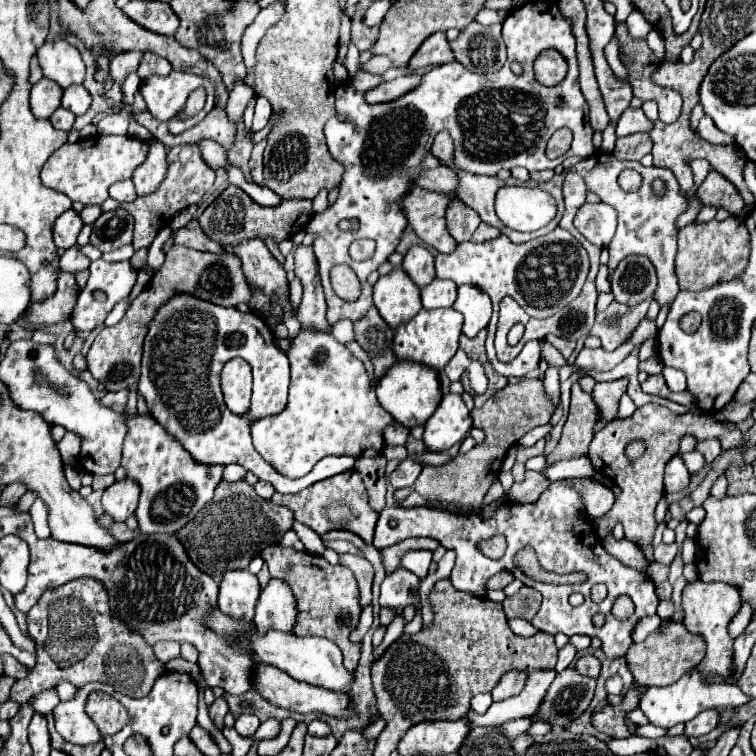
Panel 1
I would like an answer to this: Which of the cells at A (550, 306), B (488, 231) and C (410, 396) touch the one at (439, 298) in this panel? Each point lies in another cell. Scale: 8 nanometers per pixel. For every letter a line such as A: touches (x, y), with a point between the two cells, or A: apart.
A: touches (447, 279)
B: apart
C: apart

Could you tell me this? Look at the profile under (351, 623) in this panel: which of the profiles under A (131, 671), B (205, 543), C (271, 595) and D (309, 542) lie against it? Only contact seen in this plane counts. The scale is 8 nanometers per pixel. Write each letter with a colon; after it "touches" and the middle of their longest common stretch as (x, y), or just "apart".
A: apart
B: touches (268, 546)
C: touches (295, 599)
D: touches (312, 553)

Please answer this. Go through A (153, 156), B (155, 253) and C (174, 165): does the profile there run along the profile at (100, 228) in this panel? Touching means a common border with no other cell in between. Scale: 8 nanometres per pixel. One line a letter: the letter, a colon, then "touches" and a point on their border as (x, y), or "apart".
A: apart
B: apart
C: touches (129, 214)

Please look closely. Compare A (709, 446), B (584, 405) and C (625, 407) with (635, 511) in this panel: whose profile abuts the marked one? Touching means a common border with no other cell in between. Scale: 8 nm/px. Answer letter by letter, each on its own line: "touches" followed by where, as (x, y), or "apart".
A: touches (714, 437)
B: touches (589, 444)
C: touches (627, 416)

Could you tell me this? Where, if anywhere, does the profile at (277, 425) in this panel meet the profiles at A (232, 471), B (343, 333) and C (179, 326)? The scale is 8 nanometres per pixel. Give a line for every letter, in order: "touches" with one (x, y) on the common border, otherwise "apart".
A: apart
B: touches (336, 339)
C: touches (276, 414)

